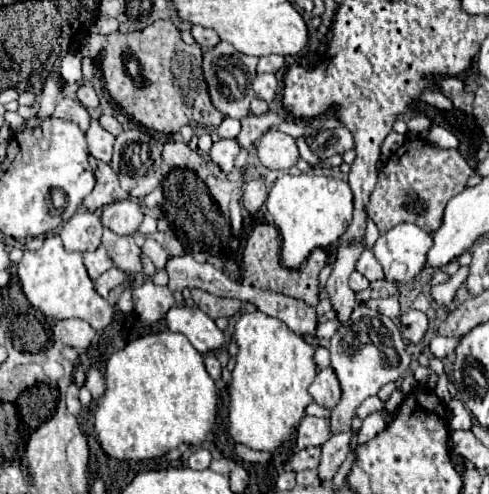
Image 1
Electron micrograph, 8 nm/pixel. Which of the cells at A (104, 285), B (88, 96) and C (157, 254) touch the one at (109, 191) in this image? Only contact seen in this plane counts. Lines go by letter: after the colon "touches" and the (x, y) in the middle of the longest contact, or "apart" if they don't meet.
A: apart
B: apart
C: apart

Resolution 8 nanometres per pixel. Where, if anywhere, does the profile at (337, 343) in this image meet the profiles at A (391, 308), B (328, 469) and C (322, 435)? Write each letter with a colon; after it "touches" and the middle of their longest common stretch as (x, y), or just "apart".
A: touches (378, 311)
B: touches (342, 432)
C: touches (328, 427)

